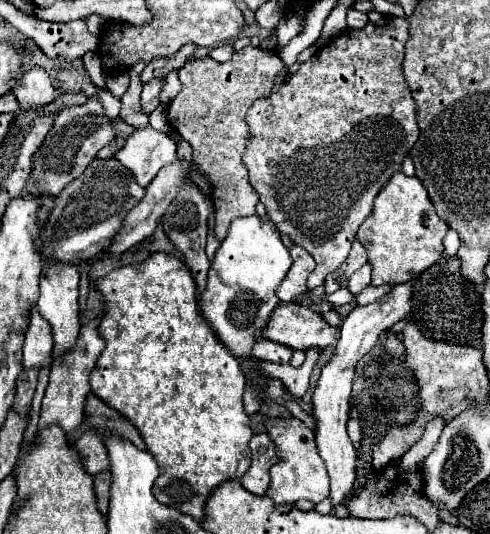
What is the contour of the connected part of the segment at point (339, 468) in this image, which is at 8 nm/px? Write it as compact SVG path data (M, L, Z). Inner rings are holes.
M410 282L394 286L384 298L380 298L374 304L368 306L356 306L342 322L340 328L340 340L336 344L332 360L322 368L322 376L318 380L318 386L312 396L314 404L314 418L318 422L318 432L316 432L316 444L318 452L326 464L328 476L330 476L330 500L332 506L344 504L352 494L354 494L354 482L356 482L356 450L348 438L346 432L346 422L348 422L348 398L352 392L352 378L358 360L366 356L372 346L376 344L376 338L392 328L396 322L404 320L412 312L412 286Z

